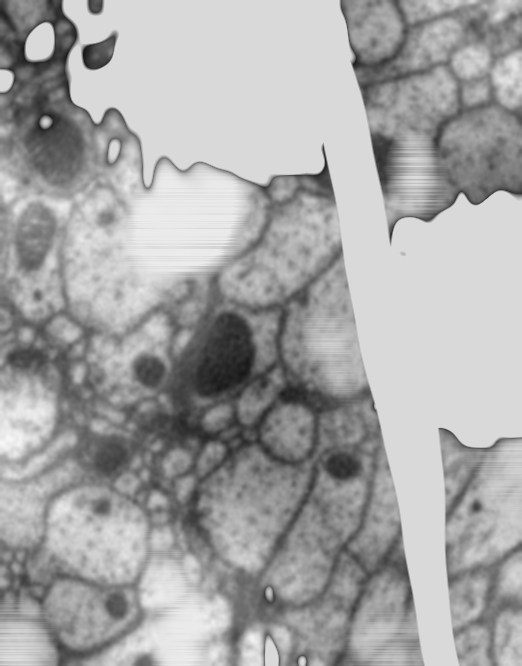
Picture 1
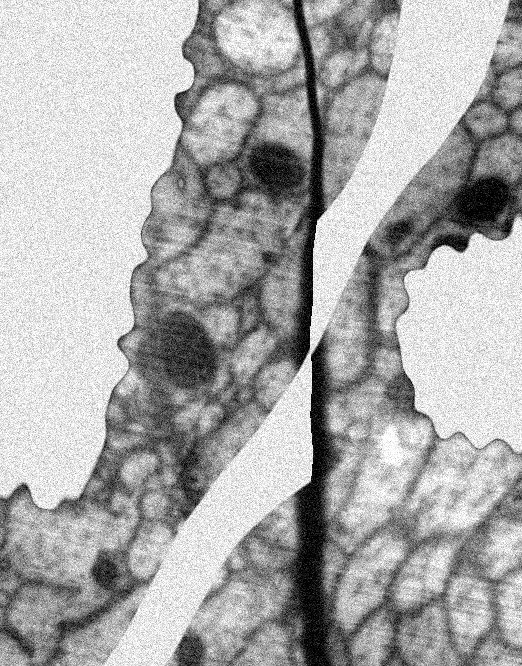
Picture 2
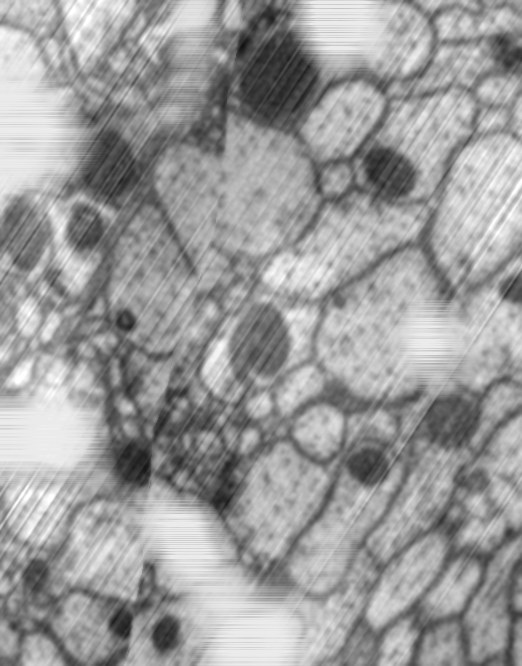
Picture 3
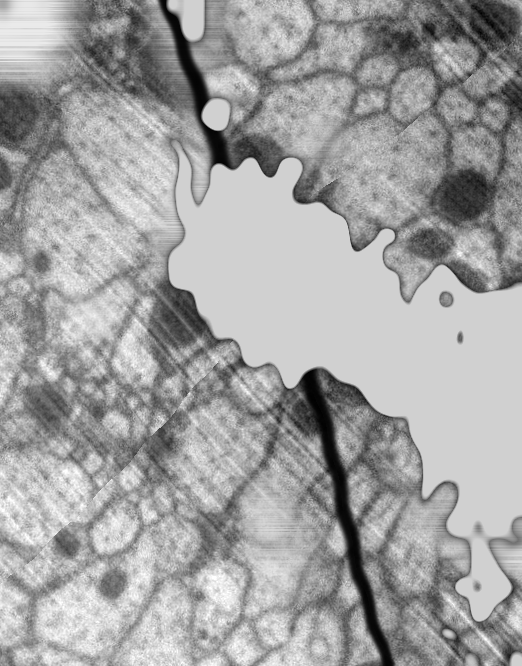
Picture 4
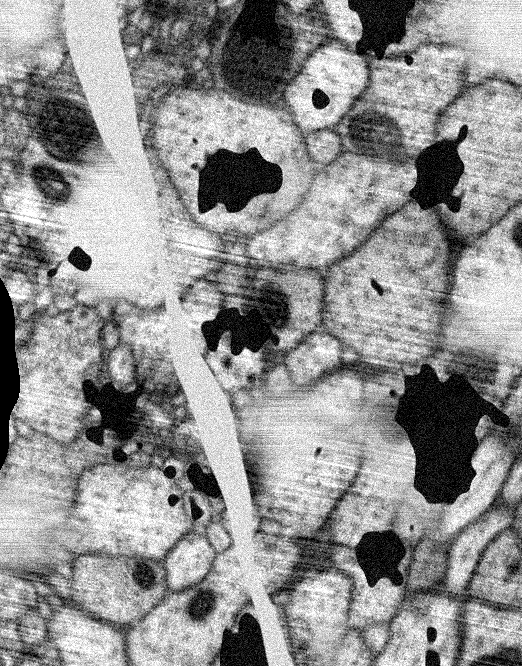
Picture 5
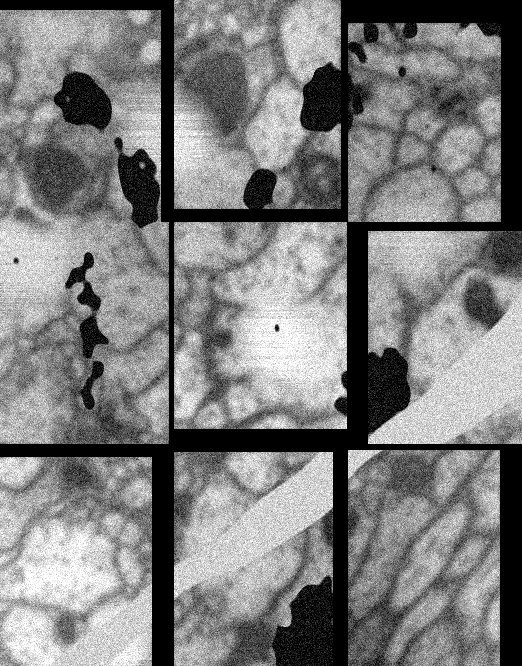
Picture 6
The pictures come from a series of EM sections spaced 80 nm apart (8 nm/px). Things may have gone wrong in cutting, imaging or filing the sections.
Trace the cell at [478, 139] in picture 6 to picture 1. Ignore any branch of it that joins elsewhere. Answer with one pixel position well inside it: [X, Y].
[514, 77]

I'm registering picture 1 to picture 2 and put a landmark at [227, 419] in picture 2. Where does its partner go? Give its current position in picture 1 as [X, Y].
[233, 458]

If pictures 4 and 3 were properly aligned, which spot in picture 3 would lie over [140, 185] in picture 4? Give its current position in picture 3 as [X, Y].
[234, 206]

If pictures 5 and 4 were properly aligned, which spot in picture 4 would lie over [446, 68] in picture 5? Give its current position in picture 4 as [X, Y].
[341, 100]

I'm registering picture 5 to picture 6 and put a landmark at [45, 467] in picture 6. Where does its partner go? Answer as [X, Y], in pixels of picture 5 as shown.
[96, 418]

